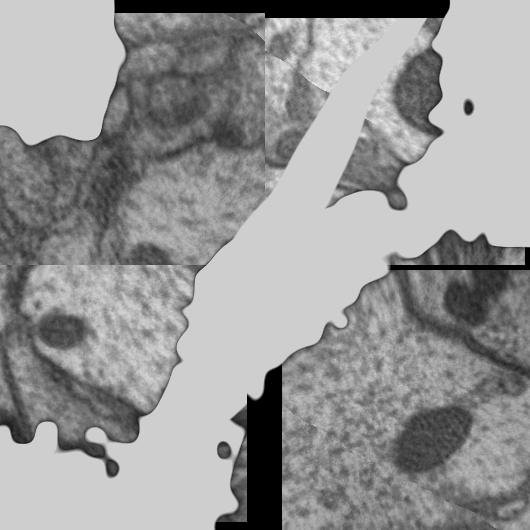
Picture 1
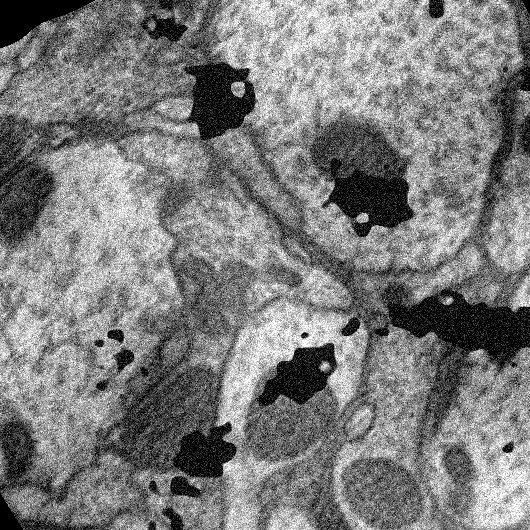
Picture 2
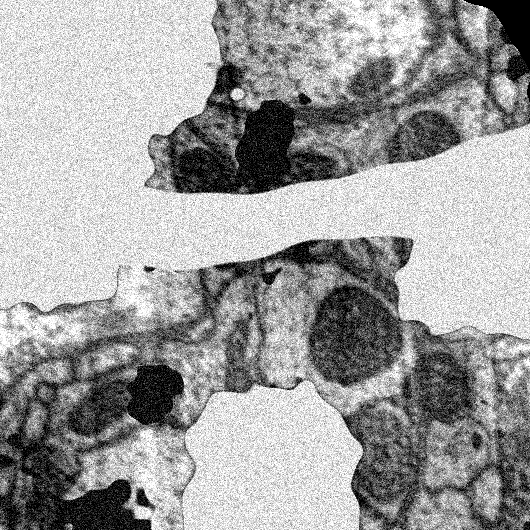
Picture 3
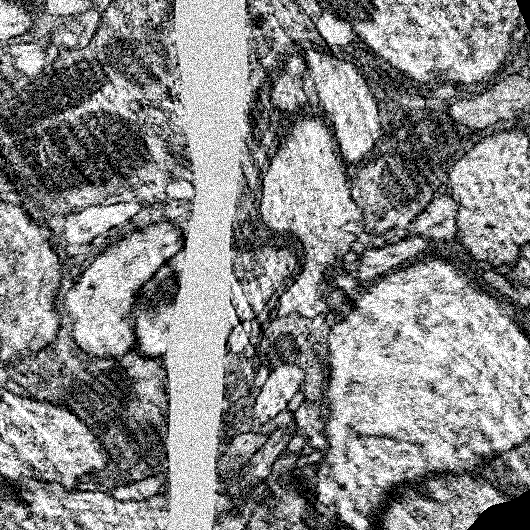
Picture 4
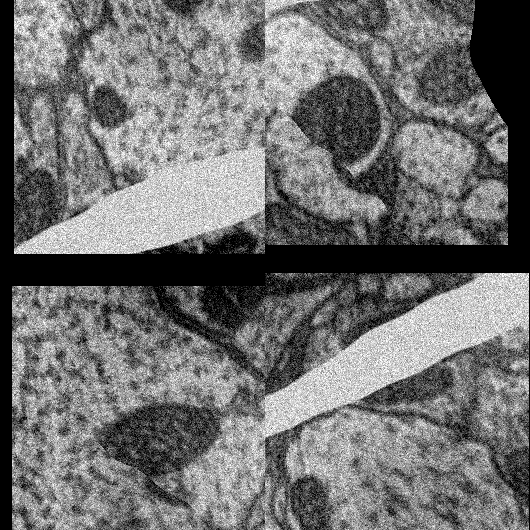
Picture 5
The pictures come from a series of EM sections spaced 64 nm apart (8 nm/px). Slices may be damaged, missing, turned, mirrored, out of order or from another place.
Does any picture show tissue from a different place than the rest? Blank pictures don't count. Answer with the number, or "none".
4

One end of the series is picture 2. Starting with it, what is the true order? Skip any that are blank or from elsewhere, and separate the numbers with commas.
2, 1, 3, 5

